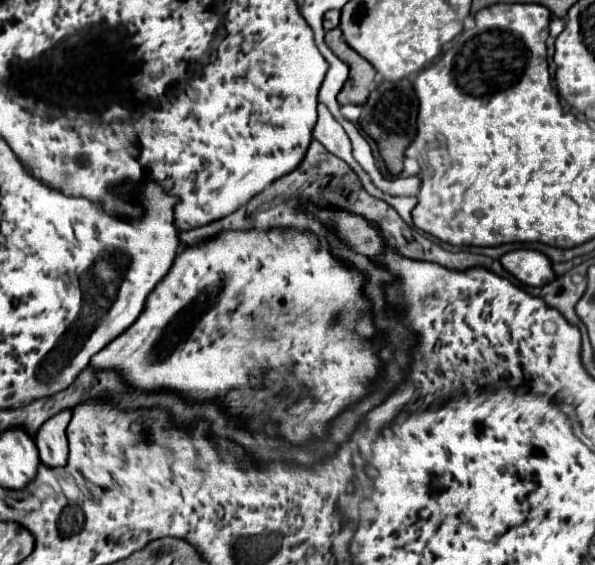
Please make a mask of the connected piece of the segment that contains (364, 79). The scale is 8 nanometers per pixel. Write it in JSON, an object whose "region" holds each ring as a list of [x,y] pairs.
{"region":[[[339,28],[329,30],[325,34],[325,44],[335,52],[335,56],[339,56],[339,60],[343,60],[351,68],[347,84],[343,84],[341,92],[337,94],[339,104],[341,106],[345,106],[345,104],[365,104],[369,92],[375,86],[375,82],[373,82],[373,76],[377,74],[375,68],[343,42]]]}

